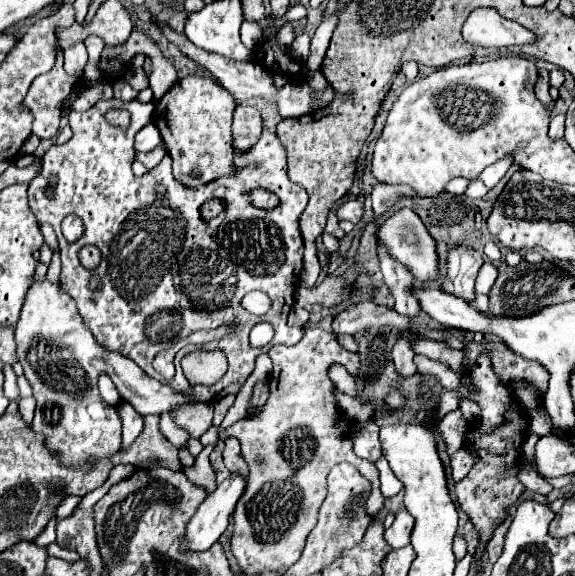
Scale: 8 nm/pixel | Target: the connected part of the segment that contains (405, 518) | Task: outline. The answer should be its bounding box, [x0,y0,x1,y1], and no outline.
[385,508,413,550]

